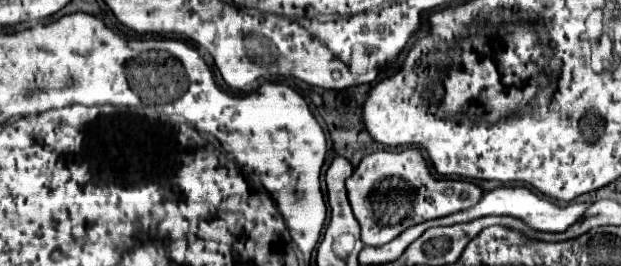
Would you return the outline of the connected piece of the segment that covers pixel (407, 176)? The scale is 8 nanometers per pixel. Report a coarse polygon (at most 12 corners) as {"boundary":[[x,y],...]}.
{"boundary":[[420,149],[366,155],[346,181],[362,243],[474,207]]}

